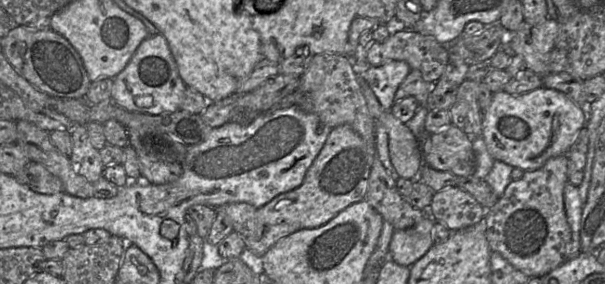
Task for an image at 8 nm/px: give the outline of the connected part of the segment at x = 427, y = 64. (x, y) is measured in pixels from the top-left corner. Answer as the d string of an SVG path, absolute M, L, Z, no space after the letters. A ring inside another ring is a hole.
M393 29L393 33L384 42L373 41L365 50L365 58L366 62L372 66L381 66L392 60L405 61L411 69L419 70L428 83L438 81L449 62L447 47L435 38L413 30L402 29Z

